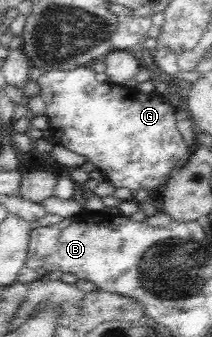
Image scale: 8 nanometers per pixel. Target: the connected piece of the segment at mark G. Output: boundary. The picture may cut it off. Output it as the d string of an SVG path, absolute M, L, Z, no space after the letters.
M79 67L68 71L45 71L37 79L41 89L40 95L45 103L45 115L50 125L48 129L54 141L96 165L103 173L104 179L115 189L126 187L134 194L143 187L149 193L156 191L192 154L192 148L184 142L176 128L174 115L177 109L170 104L167 97L159 95L156 91L146 94L135 86L122 86L110 81L102 84L96 80L96 74L92 67Z

